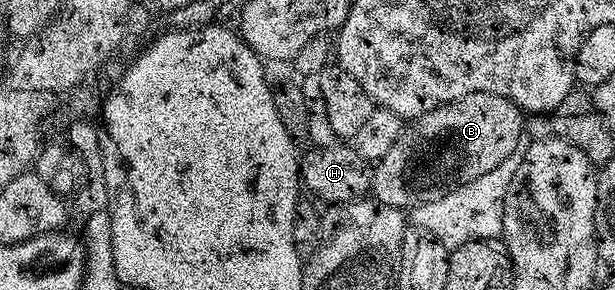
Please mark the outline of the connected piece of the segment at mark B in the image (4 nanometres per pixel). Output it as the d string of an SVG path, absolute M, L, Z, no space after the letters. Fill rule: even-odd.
M486 92L463 94L463 98L455 98L435 110L427 110L427 114L408 121L395 146L391 146L391 150L387 150L387 154L383 154L383 158L376 161L372 171L372 199L378 204L405 210L410 206L435 202L435 198L443 198L443 194L467 182L475 182L475 178L487 174L487 170L495 170L495 166L499 166L503 158L522 147L521 131L525 128L525 120L526 113L522 112L513 99Z

